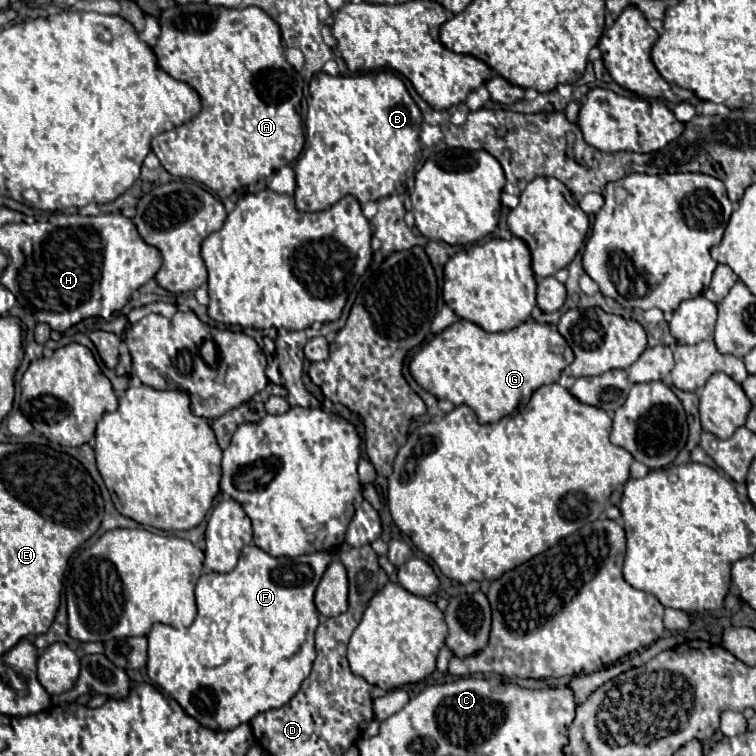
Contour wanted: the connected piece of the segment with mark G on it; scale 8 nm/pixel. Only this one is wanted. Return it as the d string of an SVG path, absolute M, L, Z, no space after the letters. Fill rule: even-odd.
M458 320L448 326L444 332L436 334L410 362L410 372L414 380L434 394L438 400L450 400L456 406L470 406L482 424L498 422L500 418L512 414L520 406L526 406L534 394L544 384L558 382L562 370L574 360L574 352L568 342L562 338L558 330L552 330L548 324L538 324L534 320L526 320L524 324L508 330L490 334L468 320Z

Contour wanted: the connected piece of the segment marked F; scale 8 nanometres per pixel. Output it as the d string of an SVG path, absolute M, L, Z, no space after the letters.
M244 546L232 572L200 576L196 584L198 614L192 626L182 630L168 624L152 626L148 634L148 678L168 692L188 716L210 730L232 730L260 712L282 708L298 692L316 658L314 632L310 630L318 626L314 590L332 558L334 554L326 550L298 558L274 558L256 546Z

